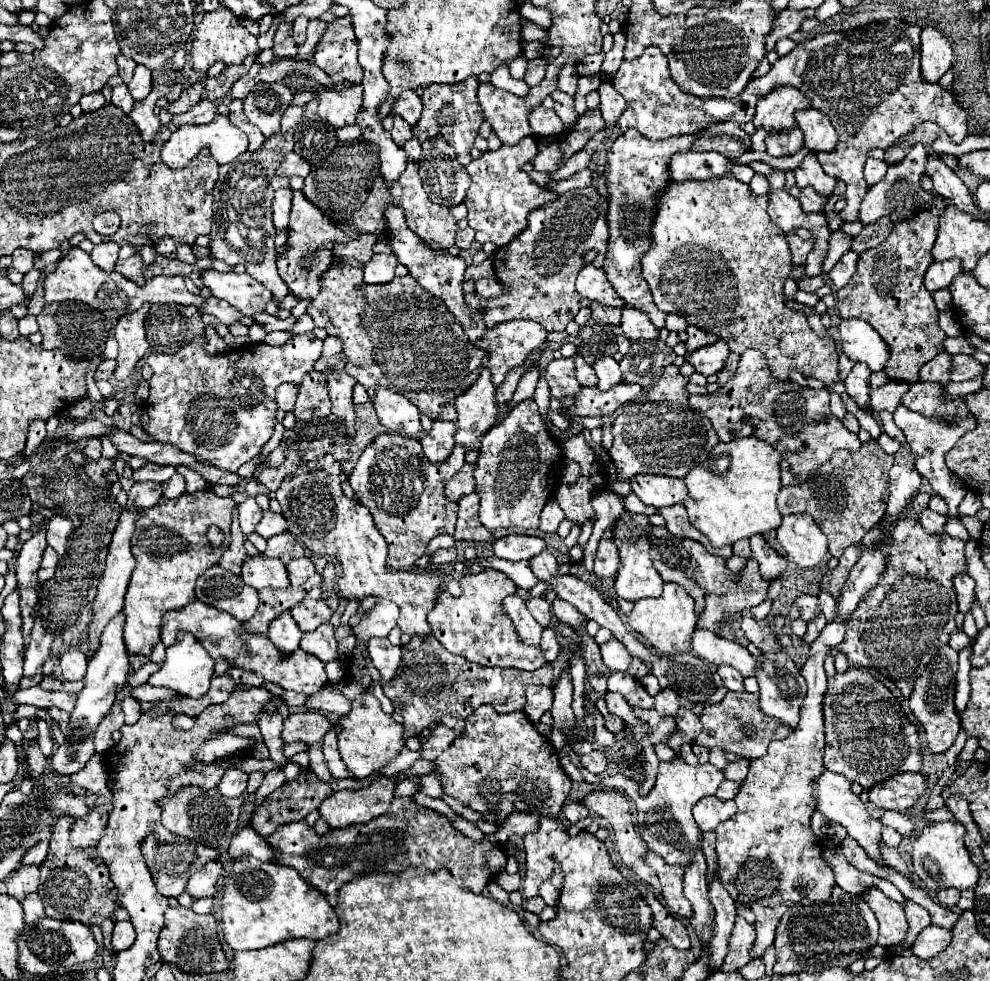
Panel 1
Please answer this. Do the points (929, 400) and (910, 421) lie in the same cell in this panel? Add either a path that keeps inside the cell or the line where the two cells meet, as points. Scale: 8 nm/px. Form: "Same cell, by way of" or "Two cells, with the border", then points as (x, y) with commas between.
Two cells, with the border (900, 404), (904, 405), (904, 408), (912, 409), (925, 417), (939, 418), (940, 420), (950, 422), (953, 422), (957, 417), (970, 414)

